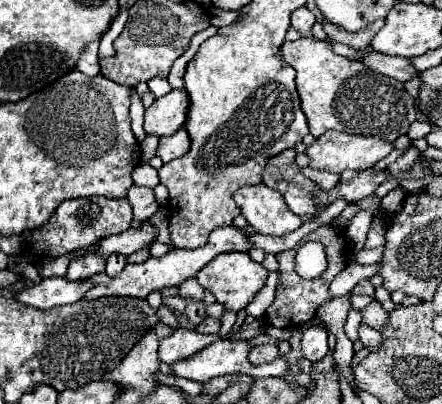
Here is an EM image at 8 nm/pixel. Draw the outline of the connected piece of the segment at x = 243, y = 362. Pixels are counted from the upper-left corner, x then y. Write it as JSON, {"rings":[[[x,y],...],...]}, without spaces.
{"rings":[[[217,340],[217,342],[209,344],[207,348],[195,352],[193,356],[171,364],[171,374],[177,376],[177,378],[187,378],[187,380],[193,380],[193,382],[201,382],[201,384],[205,384],[205,382],[211,380],[213,376],[225,376],[225,374],[247,374],[247,376],[253,376],[253,378],[265,378],[265,376],[269,376],[269,374],[271,374],[271,376],[287,376],[287,372],[289,372],[287,360],[277,358],[277,360],[271,362],[271,366],[267,366],[267,364],[253,366],[253,364],[247,360],[247,352],[249,352],[247,340],[241,340],[241,342]]]}

